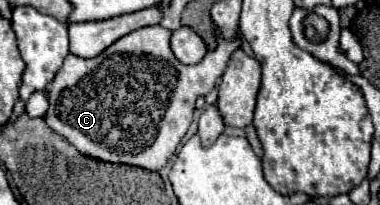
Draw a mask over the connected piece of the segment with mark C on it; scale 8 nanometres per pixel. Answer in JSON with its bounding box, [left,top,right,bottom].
[44,25,238,171]

